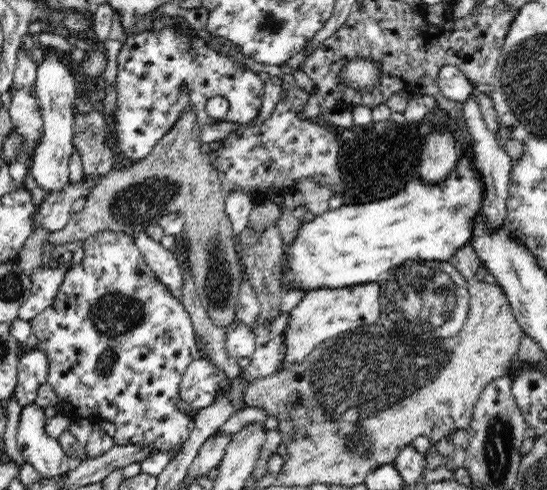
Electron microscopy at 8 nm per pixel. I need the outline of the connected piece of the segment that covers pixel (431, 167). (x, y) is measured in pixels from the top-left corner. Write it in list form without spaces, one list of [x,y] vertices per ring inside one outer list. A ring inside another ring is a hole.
[[[433,132],[427,136],[422,148],[417,180],[426,186],[445,182],[457,166],[459,154],[455,151],[455,138],[449,132]]]

